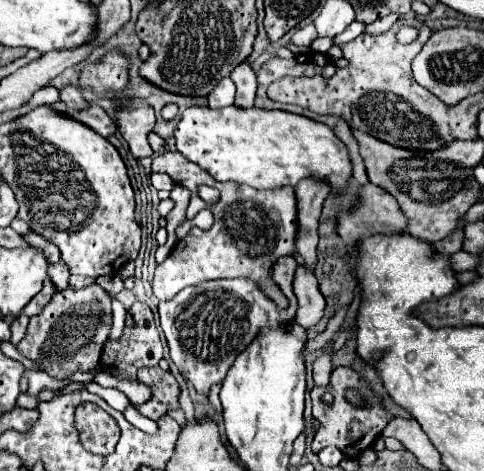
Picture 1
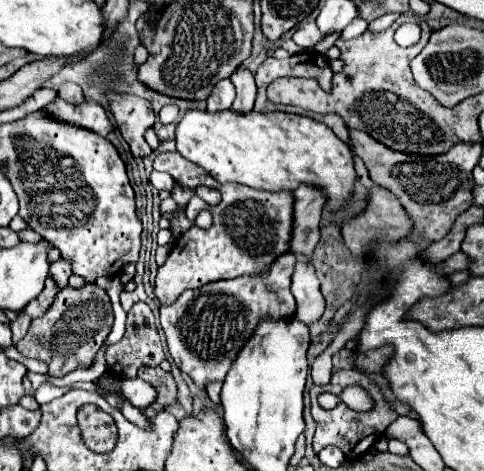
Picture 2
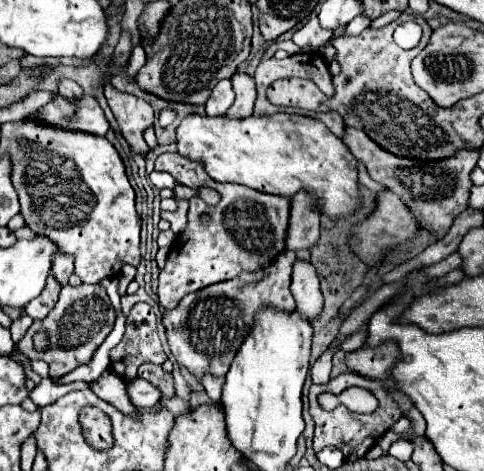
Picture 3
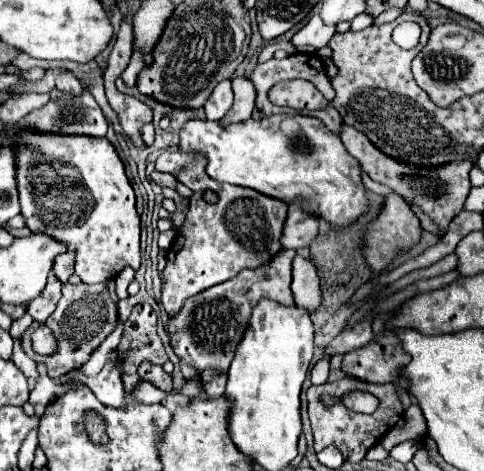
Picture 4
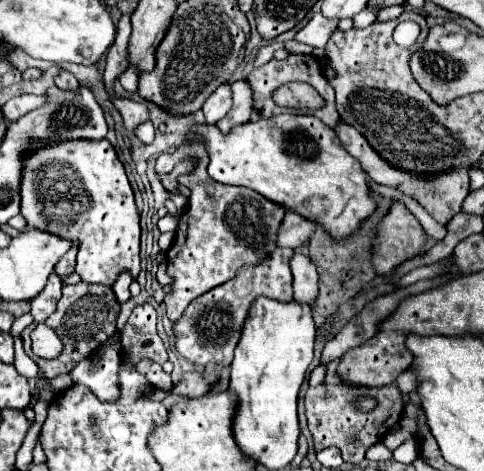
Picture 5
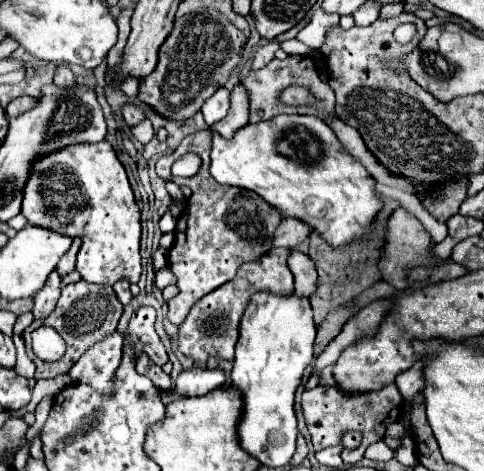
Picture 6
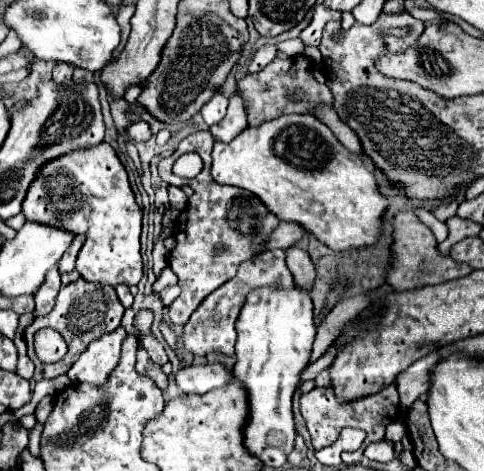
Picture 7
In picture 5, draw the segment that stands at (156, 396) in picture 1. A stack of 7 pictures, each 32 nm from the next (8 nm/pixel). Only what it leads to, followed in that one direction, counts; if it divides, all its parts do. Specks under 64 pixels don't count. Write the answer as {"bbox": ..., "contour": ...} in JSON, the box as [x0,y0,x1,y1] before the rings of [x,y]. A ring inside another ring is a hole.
{"bbox":[136,360,172,392],"contour":[[[142,360],[142,362],[136,366],[136,370],[138,370],[152,386],[156,386],[156,388],[160,388],[160,390],[166,390],[166,392],[172,390],[170,374],[166,374],[166,372],[162,370],[162,366],[152,364],[150,360]]]}

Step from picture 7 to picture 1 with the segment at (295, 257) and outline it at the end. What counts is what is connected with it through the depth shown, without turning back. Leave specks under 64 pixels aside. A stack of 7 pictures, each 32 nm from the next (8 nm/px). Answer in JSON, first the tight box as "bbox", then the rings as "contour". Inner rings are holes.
{"bbox":[294,266,324,328],"contour":[[[298,266],[296,270],[296,282],[294,292],[298,298],[298,312],[296,312],[296,324],[302,328],[312,328],[320,322],[324,314],[324,296],[318,290],[318,282],[314,278],[314,272],[308,272],[304,266]]]}

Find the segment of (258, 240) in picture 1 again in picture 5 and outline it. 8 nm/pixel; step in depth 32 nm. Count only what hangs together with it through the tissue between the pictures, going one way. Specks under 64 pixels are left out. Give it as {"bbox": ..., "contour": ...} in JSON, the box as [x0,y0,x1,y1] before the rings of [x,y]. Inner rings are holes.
{"bbox":[156,146,286,322],"contour":[[[180,146],[176,152],[170,154],[166,152],[158,156],[156,172],[168,174],[176,164],[180,164],[182,160],[190,160],[192,156],[196,160],[196,168],[190,174],[178,176],[178,182],[188,186],[192,190],[192,196],[188,202],[188,210],[176,228],[174,244],[166,252],[166,260],[168,260],[166,272],[172,278],[170,284],[172,292],[164,294],[164,304],[166,304],[166,316],[172,322],[176,322],[182,316],[184,308],[188,306],[188,300],[194,300],[196,296],[208,292],[210,288],[234,278],[242,266],[264,262],[278,248],[276,246],[278,228],[286,214],[284,206],[266,200],[258,192],[214,182],[206,174],[204,148]]]}

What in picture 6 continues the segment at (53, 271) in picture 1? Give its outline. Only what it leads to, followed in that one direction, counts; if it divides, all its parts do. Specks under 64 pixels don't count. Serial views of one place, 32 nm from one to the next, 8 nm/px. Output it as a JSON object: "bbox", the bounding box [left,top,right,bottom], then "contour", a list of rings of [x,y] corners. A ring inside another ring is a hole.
{"bbox":[56,238,80,276],"contour":[[[76,238],[74,242],[72,242],[72,248],[60,258],[60,264],[56,266],[56,272],[60,274],[60,276],[66,276],[66,274],[70,274],[72,270],[74,270],[74,264],[76,264],[76,254],[78,254],[78,248],[80,248],[80,240]]]}

